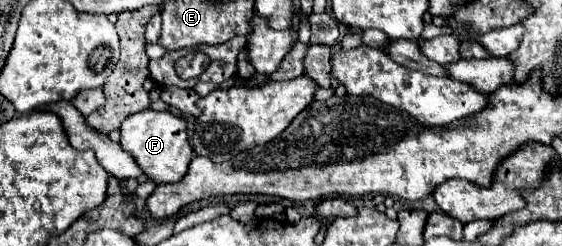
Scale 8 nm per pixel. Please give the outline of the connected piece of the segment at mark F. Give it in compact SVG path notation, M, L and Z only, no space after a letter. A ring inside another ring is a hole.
M141 111L131 115L121 123L121 147L131 153L141 167L141 171L153 183L177 183L185 177L187 167L193 157L191 143L187 139L185 119L169 113L169 111Z

